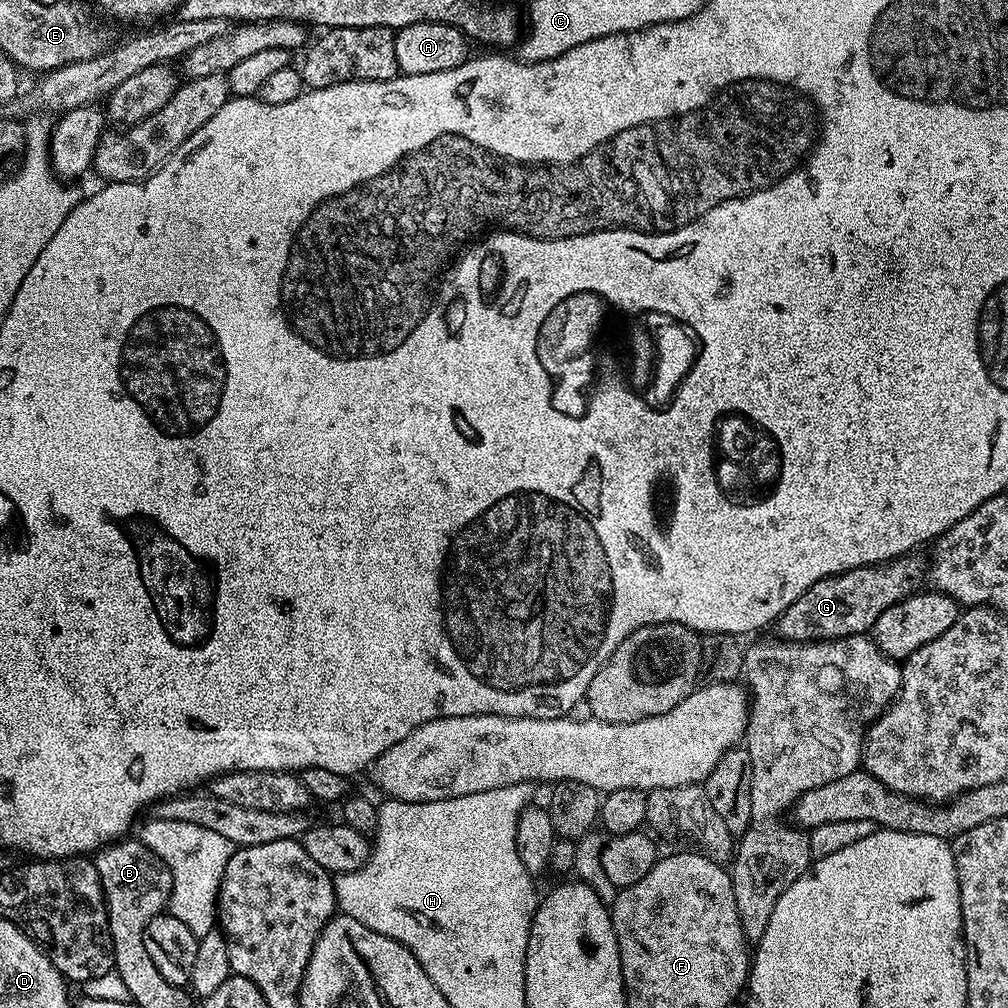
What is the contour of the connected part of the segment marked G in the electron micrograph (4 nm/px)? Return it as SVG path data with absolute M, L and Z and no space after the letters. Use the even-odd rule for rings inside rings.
M911 552L882 565L864 565L820 579L780 615L776 621L777 635L781 639L800 643L865 635L871 631L882 611L921 587L920 582L927 573L927 563L916 555Z

